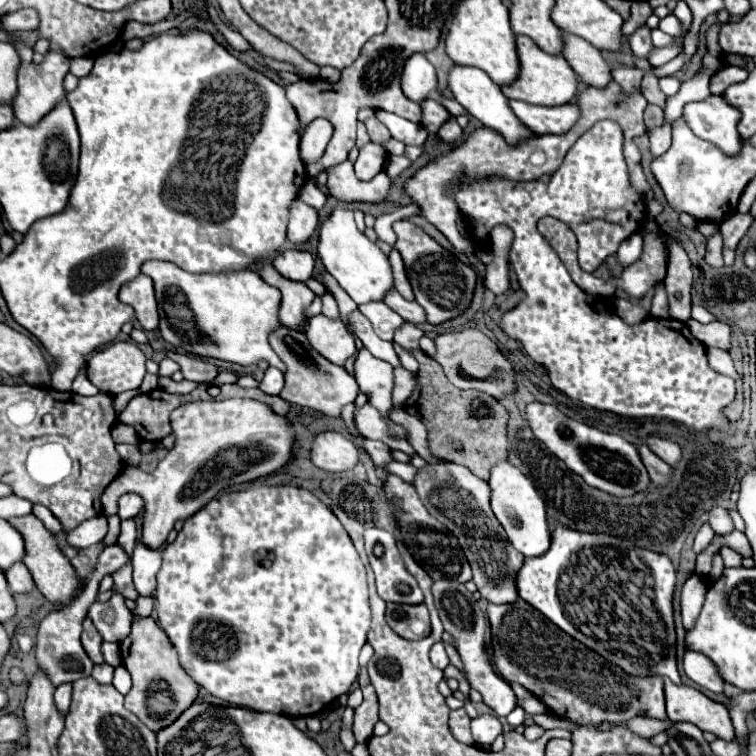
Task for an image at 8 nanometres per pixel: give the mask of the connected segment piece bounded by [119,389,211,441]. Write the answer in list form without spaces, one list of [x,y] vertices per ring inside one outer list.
[[[153,389],[145,395],[133,397],[127,407],[119,413],[119,421],[133,425],[137,429],[139,439],[161,441],[171,433],[169,415],[183,403],[189,401],[209,401],[209,393],[205,389],[195,389],[189,395],[169,395],[163,389]]]

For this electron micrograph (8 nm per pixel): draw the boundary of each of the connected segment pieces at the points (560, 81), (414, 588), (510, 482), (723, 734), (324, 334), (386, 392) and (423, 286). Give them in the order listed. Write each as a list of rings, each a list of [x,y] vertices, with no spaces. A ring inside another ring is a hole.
[[[525,35],[517,37],[517,53],[519,53],[519,63],[521,63],[519,79],[513,85],[501,87],[505,91],[507,99],[517,99],[517,101],[525,101],[531,105],[545,105],[545,107],[565,105],[575,99],[579,81],[577,81],[575,71],[569,67],[569,63],[565,61],[563,55],[549,55],[549,53],[541,51]]]
[[[369,527],[365,531],[365,551],[369,557],[369,563],[375,573],[377,581],[377,593],[381,599],[391,603],[421,603],[423,595],[415,577],[407,571],[405,563],[401,563],[401,553],[395,545],[395,537],[389,531]],[[375,543],[381,543],[385,547],[383,557],[373,555]]]
[[[503,461],[497,463],[491,471],[489,479],[491,487],[491,507],[503,529],[507,531],[507,537],[511,545],[523,553],[525,557],[541,557],[549,551],[551,545],[551,531],[547,523],[547,511],[541,495],[533,487],[533,483],[511,463]]]
[[[665,679],[665,699],[667,717],[671,721],[689,721],[697,725],[701,731],[711,731],[713,735],[725,741],[735,739],[729,709],[723,703],[705,697],[699,689],[675,685],[669,683],[669,679]]]
[[[313,315],[305,327],[305,335],[313,349],[335,365],[345,365],[355,355],[355,339],[341,319],[333,321],[325,315]]]
[[[361,347],[355,359],[355,381],[359,389],[367,395],[367,403],[371,403],[383,417],[389,427],[389,433],[395,439],[407,439],[407,431],[403,425],[391,421],[389,413],[393,409],[393,367],[377,357],[373,357],[365,347]]]
[[[397,221],[393,223],[393,229],[397,233],[397,243],[393,247],[405,261],[407,277],[415,291],[415,301],[427,311],[427,321],[431,325],[441,325],[463,315],[473,301],[475,271],[469,265],[455,261],[453,253],[441,249],[441,245],[435,243],[421,227],[407,221]]]

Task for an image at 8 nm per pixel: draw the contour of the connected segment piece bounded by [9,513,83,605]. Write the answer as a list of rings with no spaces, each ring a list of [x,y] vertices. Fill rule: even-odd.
[[[23,515],[23,517],[13,517],[9,519],[9,523],[19,529],[23,533],[23,539],[27,541],[25,543],[25,559],[23,563],[27,565],[27,569],[31,571],[33,579],[35,579],[35,585],[37,589],[51,601],[51,603],[59,603],[59,605],[69,605],[77,593],[83,589],[81,587],[81,577],[77,575],[75,567],[69,563],[69,559],[61,553],[59,545],[57,545],[57,539],[55,535],[33,515]]]

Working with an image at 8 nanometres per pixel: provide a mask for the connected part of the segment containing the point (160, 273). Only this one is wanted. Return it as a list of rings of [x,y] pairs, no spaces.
[[[145,261],[141,271],[155,283],[159,303],[159,333],[177,351],[197,357],[221,359],[243,367],[267,361],[286,371],[269,345],[269,335],[279,327],[281,293],[269,287],[257,271],[237,271],[233,275],[195,275],[175,263]]]

